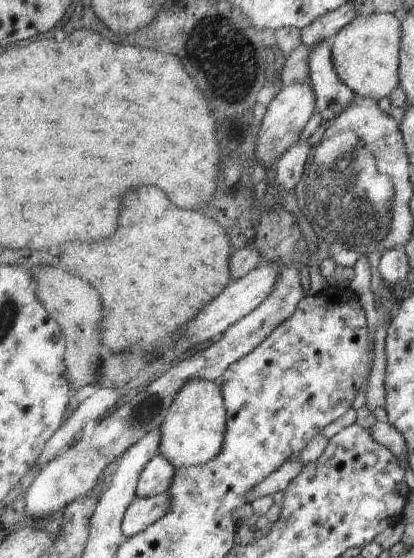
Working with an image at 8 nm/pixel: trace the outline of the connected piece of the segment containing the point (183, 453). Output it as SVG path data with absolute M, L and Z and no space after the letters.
M195 379L183 385L179 395L175 397L171 409L163 426L161 427L161 454L169 457L175 467L181 469L185 467L195 467L213 462L221 455L225 443L225 435L228 431L228 412L225 406L224 392L216 381Z

